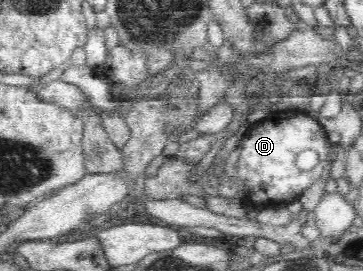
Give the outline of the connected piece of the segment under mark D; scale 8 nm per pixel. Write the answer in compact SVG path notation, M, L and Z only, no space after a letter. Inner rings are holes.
M293 109L270 113L266 118L251 125L240 142L242 150L237 166L231 171L220 173L220 182L228 178L240 178L247 183L247 194L243 202L247 205L269 206L274 208L278 203L290 203L311 185L321 179L328 163L328 138L321 122L311 118L302 111ZM305 149L313 149L319 155L319 163L307 171L300 170L295 159Z

